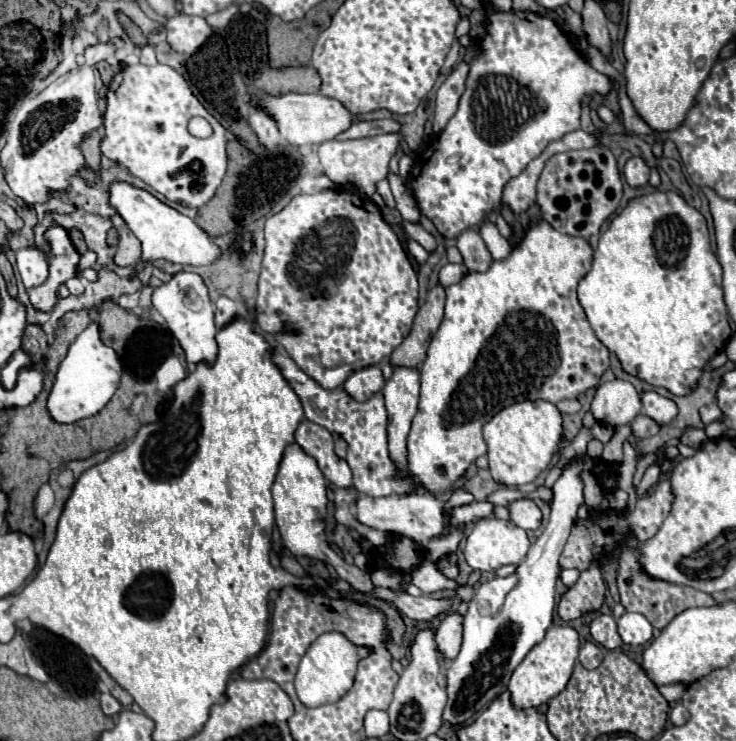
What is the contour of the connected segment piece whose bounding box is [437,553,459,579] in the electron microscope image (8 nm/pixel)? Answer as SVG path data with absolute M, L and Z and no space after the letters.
M451 553L449 561L439 561L437 567L439 567L439 571L445 573L449 579L455 579L457 573L459 573L459 571L457 571L457 557L455 557L455 553Z

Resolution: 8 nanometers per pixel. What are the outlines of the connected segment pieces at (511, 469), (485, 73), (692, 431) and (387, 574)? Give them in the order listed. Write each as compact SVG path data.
M543 399L523 401L501 409L485 427L485 443L489 447L489 471L493 479L505 487L527 485L547 469L557 443L561 439L561 413L559 409Z
M529 11L489 13L485 35L479 41L479 53L471 61L459 109L411 171L409 183L419 209L447 239L457 237L463 229L479 225L491 209L499 207L501 191L511 177L519 175L531 159L539 157L551 141L579 129L583 97L607 97L611 87L611 79L589 65L589 61L577 51L573 39L565 35L553 19Z
M687 427L685 431L683 431L683 435L681 435L681 443L683 445L687 445L687 447L693 447L693 449L697 449L697 447L701 447L703 443L705 443L705 429L697 429L697 427Z
M375 569L375 571L371 571L371 581L373 581L373 585L397 589L401 575L397 575L395 571L389 571L389 569Z

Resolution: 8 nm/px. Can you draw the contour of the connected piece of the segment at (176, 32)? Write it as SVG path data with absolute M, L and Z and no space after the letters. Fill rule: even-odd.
M185 13L169 17L165 29L171 47L183 55L193 55L211 35L211 27L203 17L193 17Z

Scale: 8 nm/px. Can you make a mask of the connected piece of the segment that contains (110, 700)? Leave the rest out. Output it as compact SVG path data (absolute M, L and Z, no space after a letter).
M101 693L101 709L103 709L103 713L105 715L117 715L123 707L121 707L121 703L111 695L111 693Z

